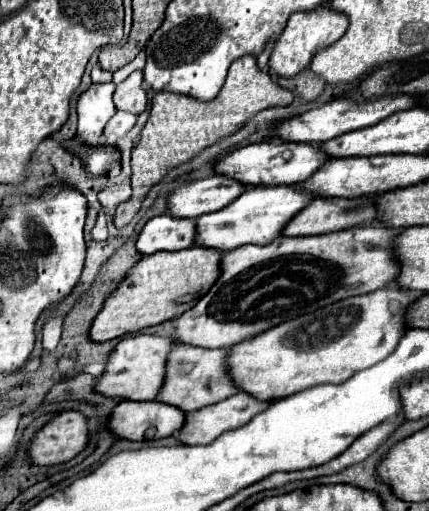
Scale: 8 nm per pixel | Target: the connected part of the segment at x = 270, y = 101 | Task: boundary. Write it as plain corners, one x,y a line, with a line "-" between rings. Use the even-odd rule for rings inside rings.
241,57
231,63
225,85
221,87
219,95
209,101
197,101
193,97
185,97
179,93
157,93
151,101
151,117
141,131
141,139
131,153
131,187
133,195
127,203
117,207
117,229
129,225
129,221
141,209
141,203
149,189
157,185
171,169
181,163
191,161
209,145
227,139
229,135
237,133
245,121
255,117
257,113
271,109
271,107
287,107
293,101
291,91
279,87
269,73
259,71
255,57

